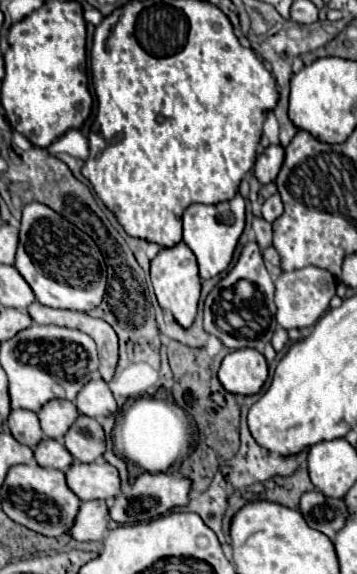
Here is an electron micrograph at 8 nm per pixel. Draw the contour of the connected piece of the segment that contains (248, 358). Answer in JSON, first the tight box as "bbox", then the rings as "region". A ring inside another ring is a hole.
{"bbox":[219,348,267,394],"region":[[[239,348],[229,352],[223,358],[219,380],[231,394],[257,394],[267,380],[265,356],[255,348]]]}

